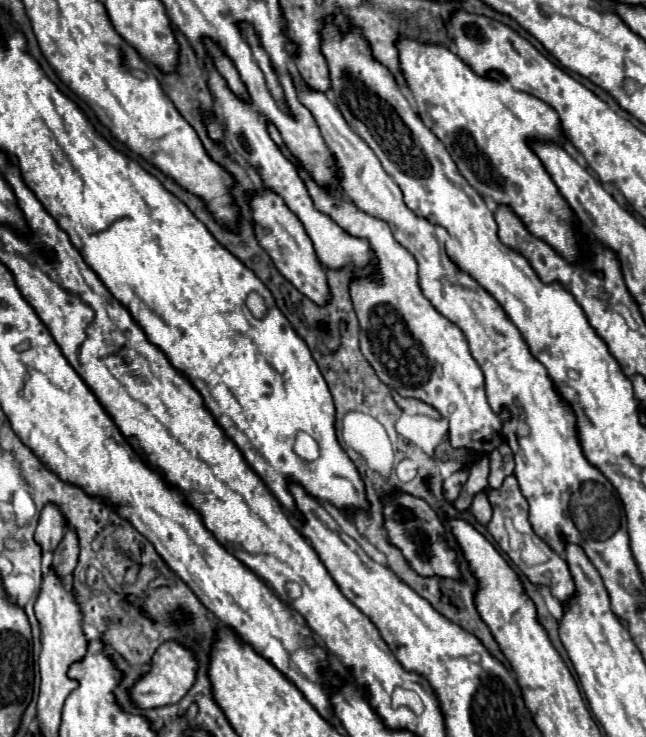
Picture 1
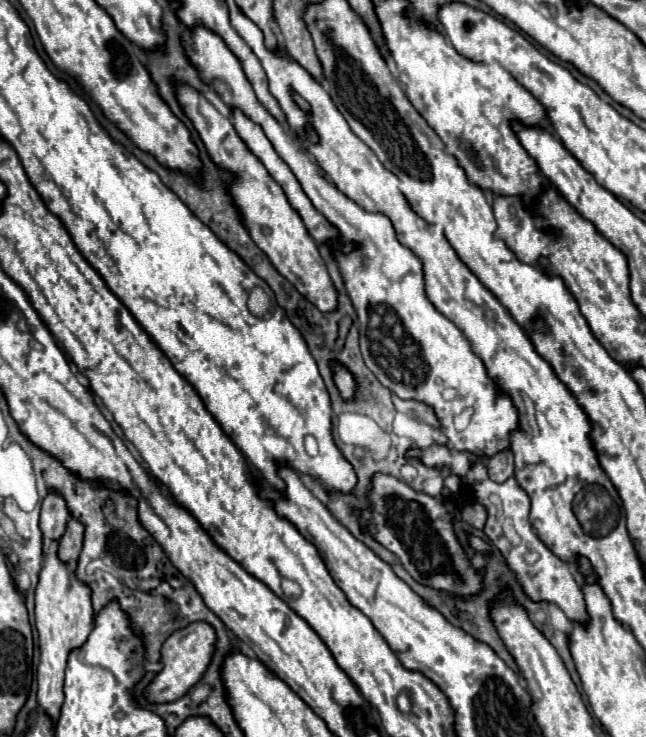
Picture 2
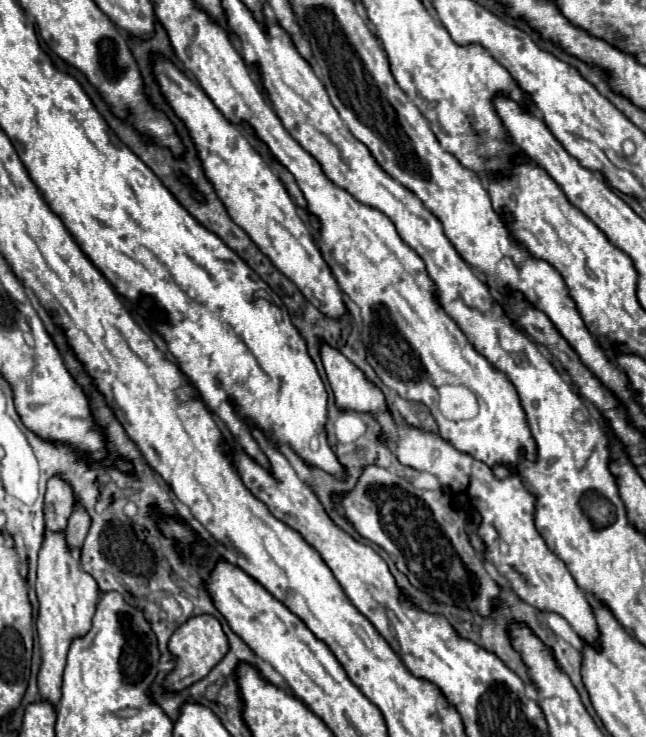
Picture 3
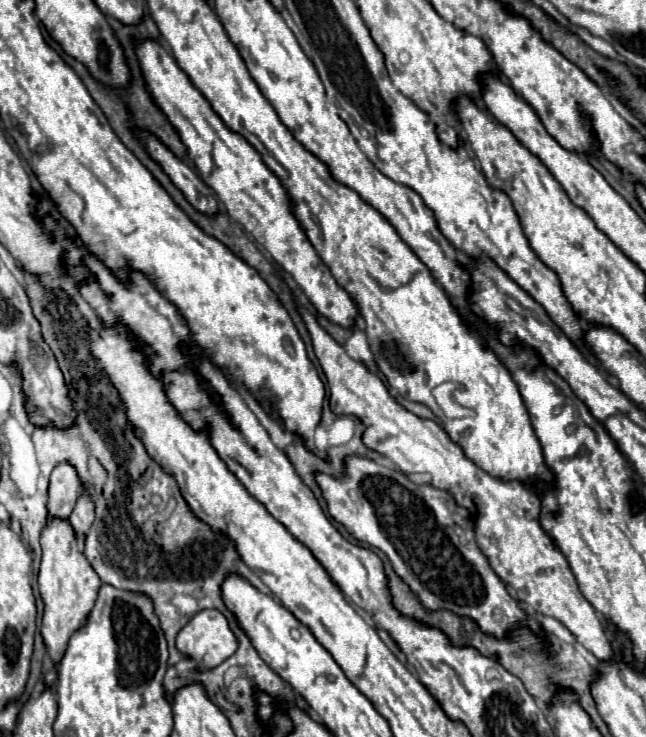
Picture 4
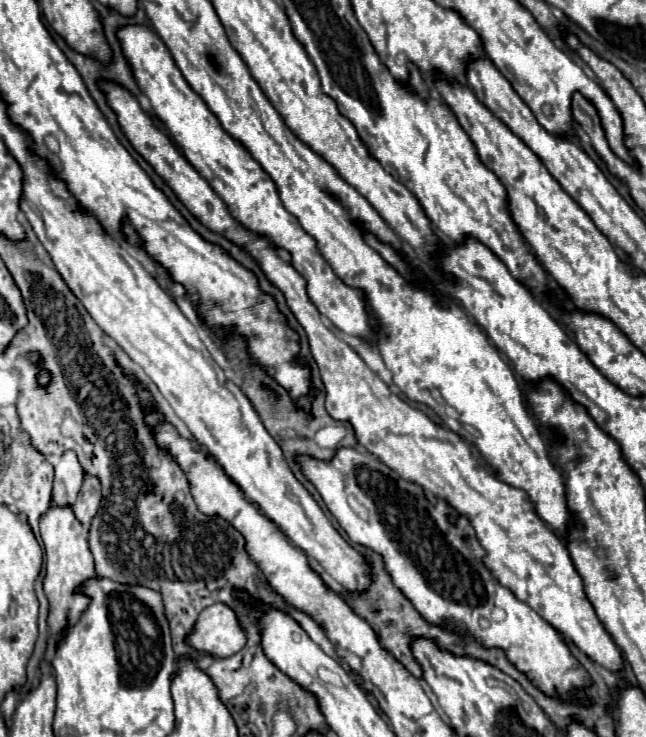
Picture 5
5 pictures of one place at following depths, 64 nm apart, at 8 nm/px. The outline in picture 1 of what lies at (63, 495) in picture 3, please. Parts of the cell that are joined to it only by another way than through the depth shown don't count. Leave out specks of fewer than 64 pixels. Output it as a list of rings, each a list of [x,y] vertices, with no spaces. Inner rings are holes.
[[[48,504],[48,506],[40,512],[38,528],[36,528],[36,532],[34,532],[36,544],[42,548],[42,552],[52,552],[52,550],[56,550],[56,546],[60,544],[64,532],[66,532],[66,522],[64,522],[58,506]]]

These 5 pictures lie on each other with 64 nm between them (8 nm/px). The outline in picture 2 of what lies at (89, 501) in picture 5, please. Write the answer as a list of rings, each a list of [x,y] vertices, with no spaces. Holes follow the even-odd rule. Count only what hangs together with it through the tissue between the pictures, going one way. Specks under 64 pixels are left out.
[[[70,518],[66,532],[58,542],[58,556],[70,568],[76,566],[76,562],[78,562],[78,556],[82,550],[82,540],[84,540],[84,526],[78,520]]]

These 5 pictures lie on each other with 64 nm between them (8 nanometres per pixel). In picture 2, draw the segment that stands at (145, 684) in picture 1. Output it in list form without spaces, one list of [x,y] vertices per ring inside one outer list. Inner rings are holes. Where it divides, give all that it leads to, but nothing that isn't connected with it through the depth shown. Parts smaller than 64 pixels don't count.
[[[194,622],[184,630],[174,632],[160,650],[162,656],[162,670],[154,676],[154,680],[144,688],[144,698],[150,704],[164,704],[164,702],[174,702],[182,698],[204,674],[206,666],[210,664],[212,652],[214,652],[214,628],[206,622]]]

